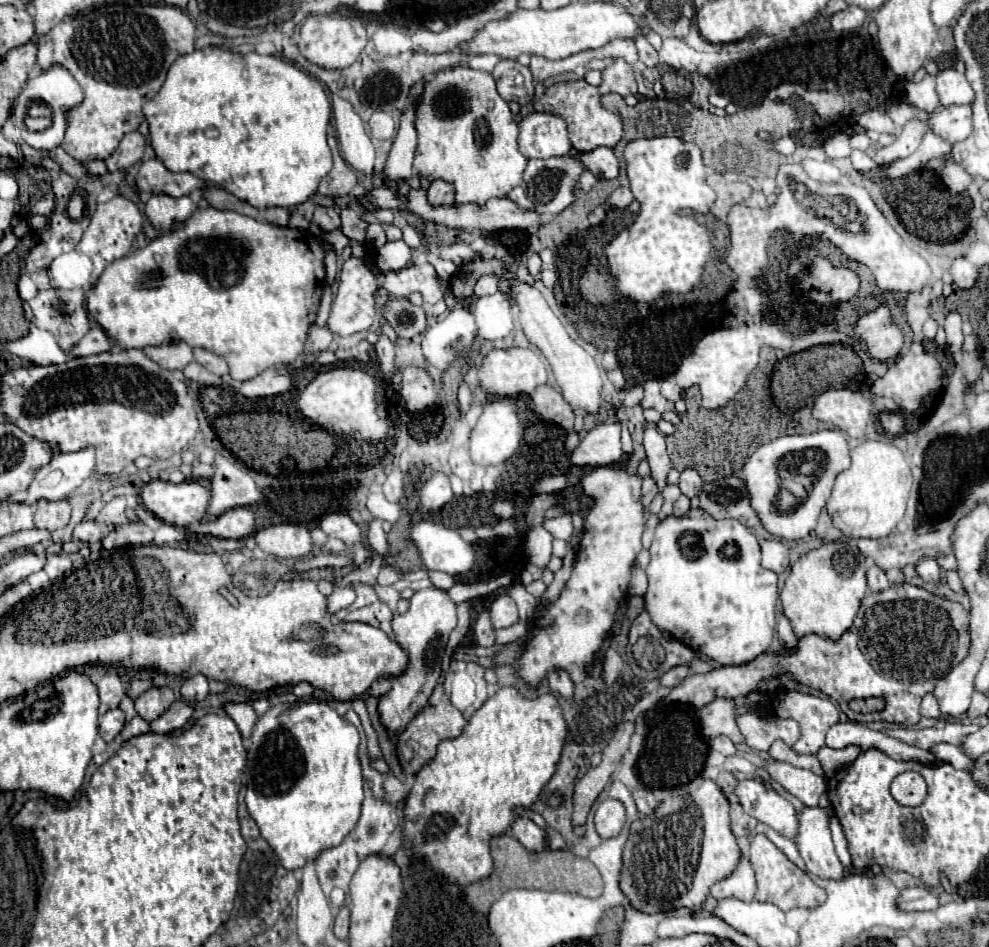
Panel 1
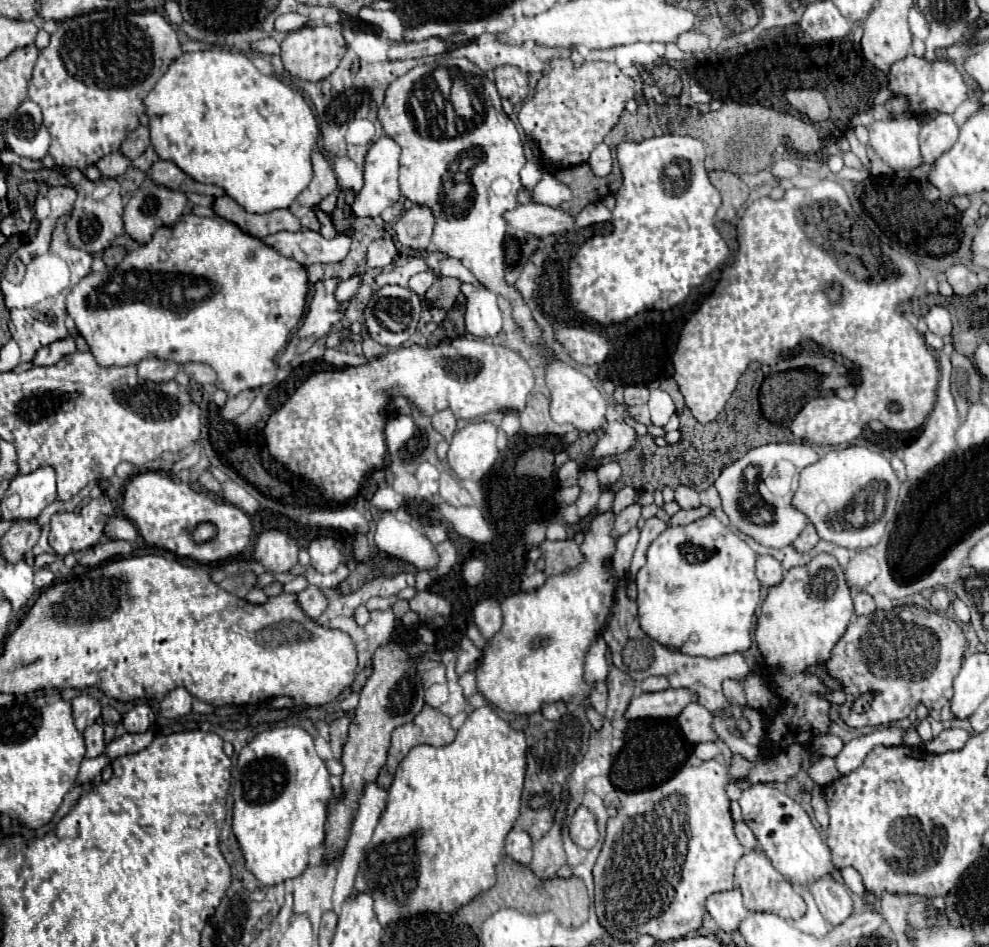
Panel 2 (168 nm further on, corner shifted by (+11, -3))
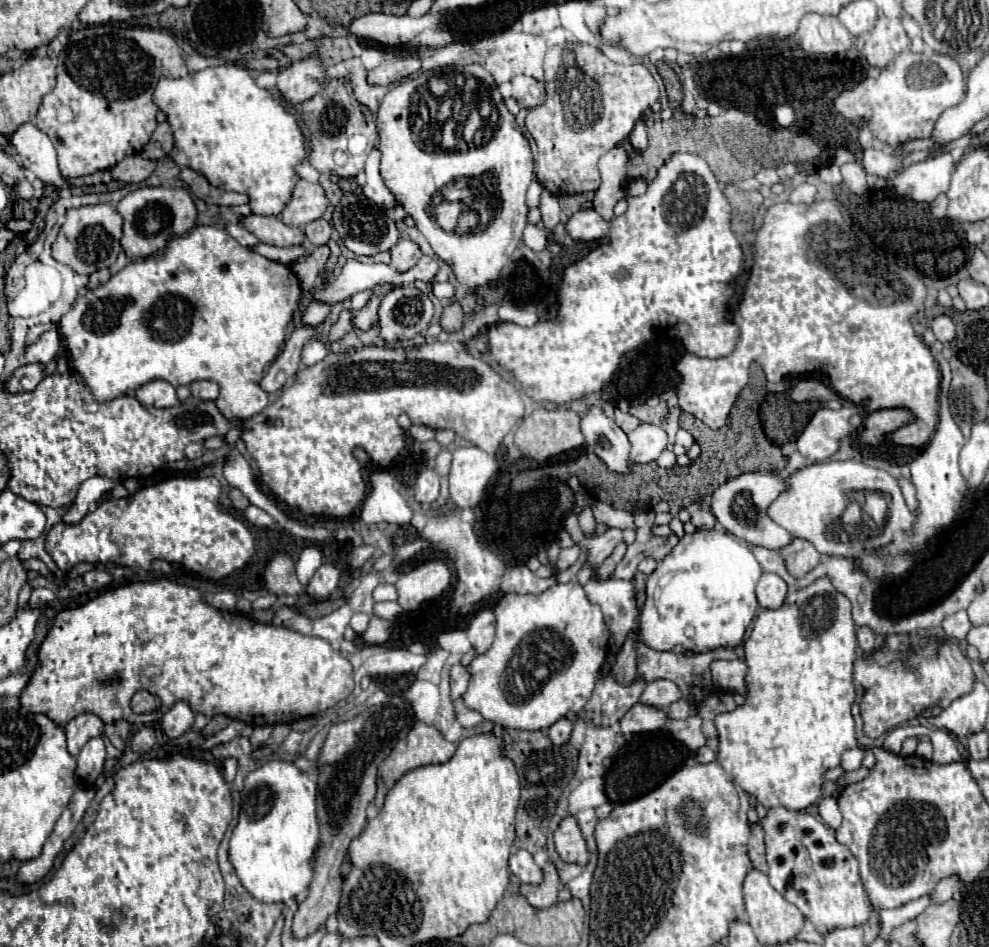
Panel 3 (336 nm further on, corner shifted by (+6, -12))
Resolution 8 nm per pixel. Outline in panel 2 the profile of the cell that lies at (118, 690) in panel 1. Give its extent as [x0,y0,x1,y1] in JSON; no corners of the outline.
[71,693,101,733]

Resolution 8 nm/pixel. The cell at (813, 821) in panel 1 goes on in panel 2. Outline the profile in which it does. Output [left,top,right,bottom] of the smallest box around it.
[811,879,853,925]

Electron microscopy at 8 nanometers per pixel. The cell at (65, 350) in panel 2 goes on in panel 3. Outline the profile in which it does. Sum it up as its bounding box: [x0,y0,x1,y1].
[6,364,46,392]

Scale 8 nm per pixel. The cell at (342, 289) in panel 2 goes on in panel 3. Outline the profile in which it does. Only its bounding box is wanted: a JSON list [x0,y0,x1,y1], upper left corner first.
[302,302,332,324]

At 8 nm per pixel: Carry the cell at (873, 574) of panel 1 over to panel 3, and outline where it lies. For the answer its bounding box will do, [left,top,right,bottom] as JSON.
[856,626,876,654]

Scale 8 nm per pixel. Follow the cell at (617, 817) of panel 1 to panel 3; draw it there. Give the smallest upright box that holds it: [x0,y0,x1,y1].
[554,816,590,866]

